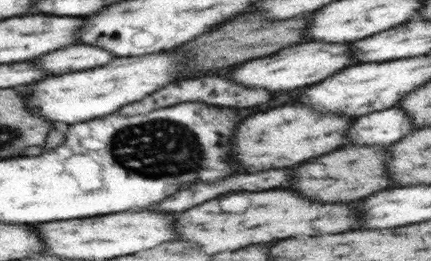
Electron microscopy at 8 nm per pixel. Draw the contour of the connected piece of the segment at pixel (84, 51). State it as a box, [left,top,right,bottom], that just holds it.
[31,45,113,75]

